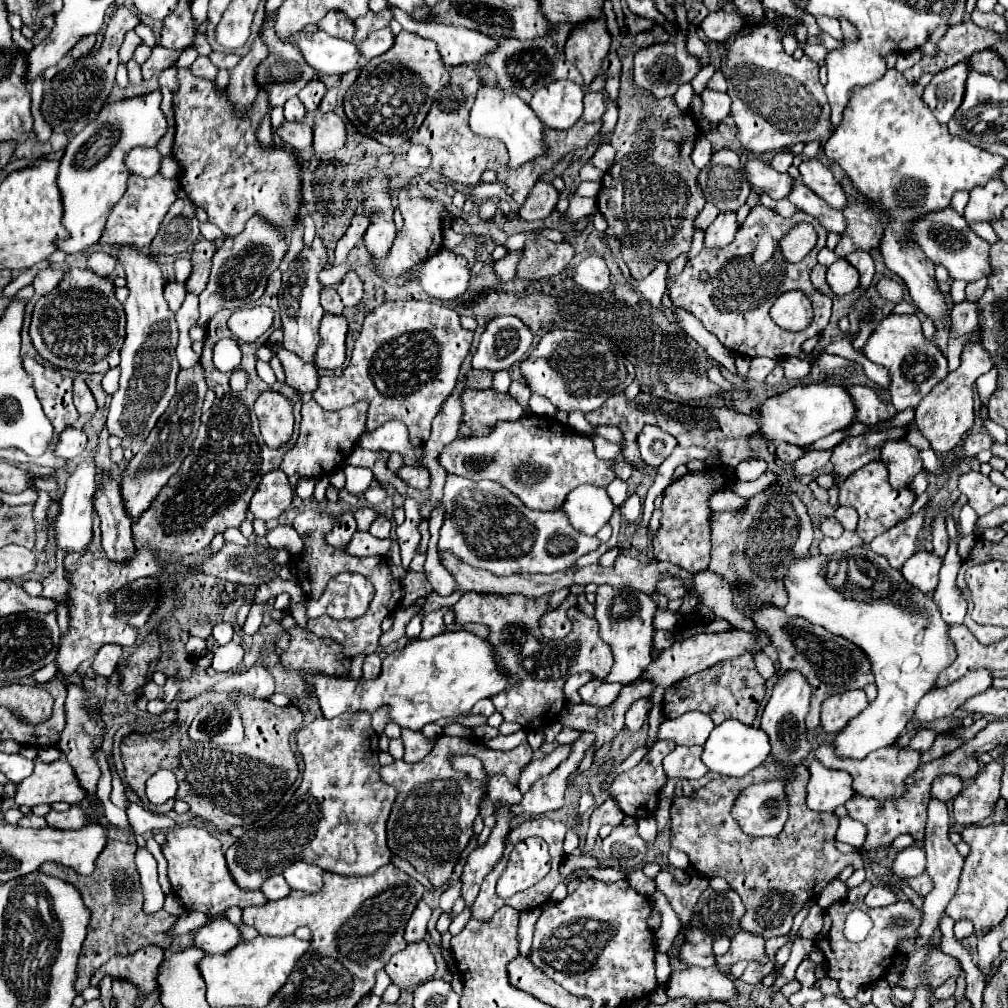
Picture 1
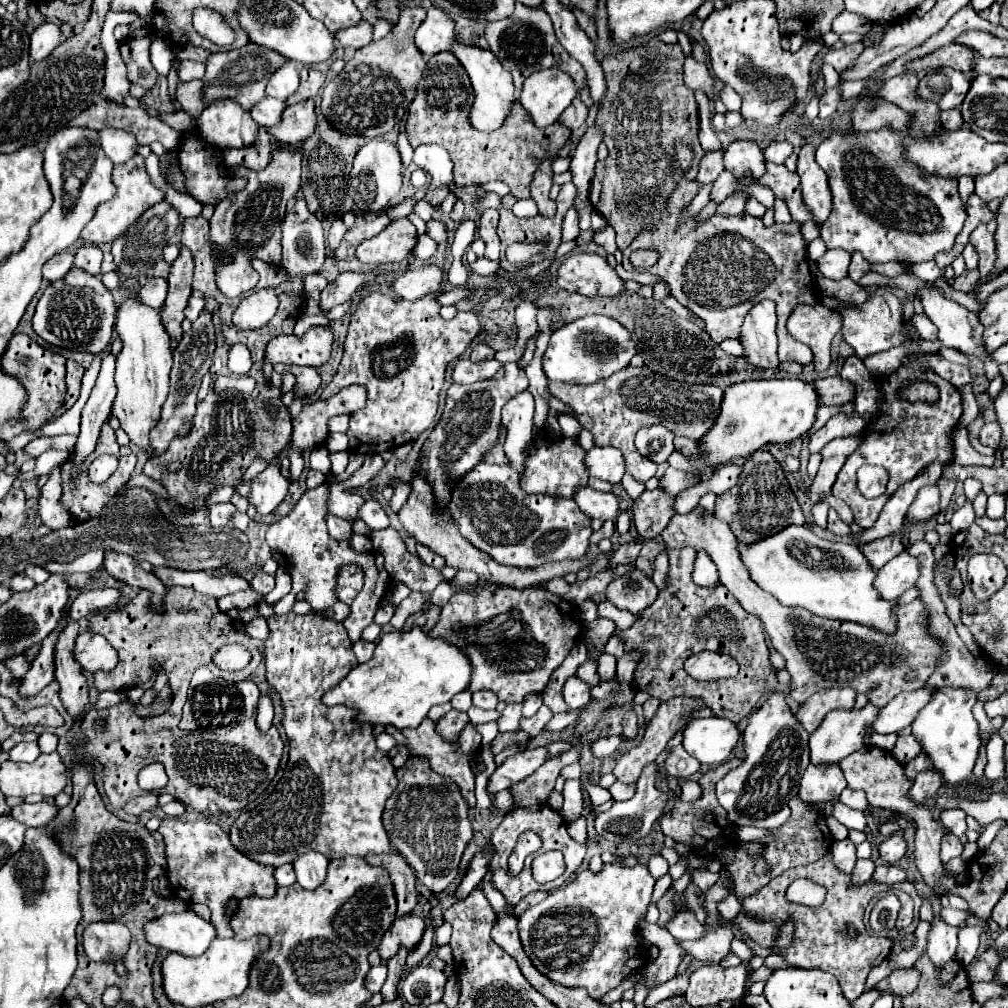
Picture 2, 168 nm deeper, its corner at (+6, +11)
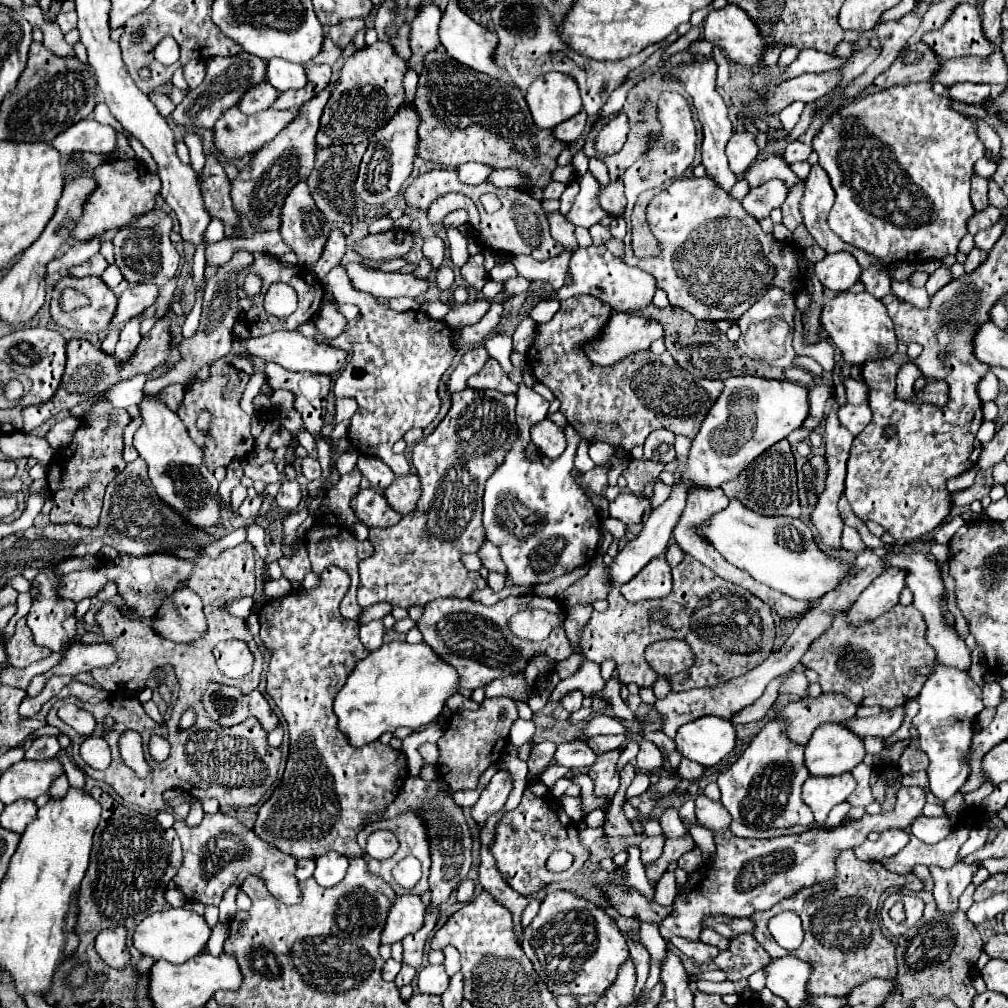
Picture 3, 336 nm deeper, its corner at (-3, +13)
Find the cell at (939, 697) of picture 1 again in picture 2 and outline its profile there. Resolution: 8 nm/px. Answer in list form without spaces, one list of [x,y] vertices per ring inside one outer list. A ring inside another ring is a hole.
[[[919,688],[913,692],[901,692],[899,696],[895,696],[887,706],[881,708],[879,718],[873,724],[873,732],[891,734],[907,728],[911,720],[915,720],[915,716],[919,714],[919,708],[923,708],[923,704],[931,700],[931,692],[935,690]]]

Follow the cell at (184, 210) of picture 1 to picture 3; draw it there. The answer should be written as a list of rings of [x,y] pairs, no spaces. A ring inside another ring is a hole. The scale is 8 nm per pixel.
[[[150,210],[148,214],[136,218],[134,224],[124,226],[116,232],[116,236],[112,240],[114,258],[116,258],[116,266],[120,268],[126,282],[162,286],[170,278],[174,278],[180,256],[170,242],[170,230],[172,230],[170,216],[164,210]]]

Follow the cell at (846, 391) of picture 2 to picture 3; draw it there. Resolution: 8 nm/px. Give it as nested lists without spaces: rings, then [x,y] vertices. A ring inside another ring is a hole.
[[[814,384],[808,388],[808,404],[810,404],[810,412],[808,418],[804,420],[804,428],[814,430],[826,416],[826,406],[828,400],[832,398],[834,388],[826,386],[826,384]]]

